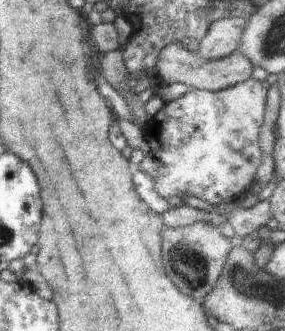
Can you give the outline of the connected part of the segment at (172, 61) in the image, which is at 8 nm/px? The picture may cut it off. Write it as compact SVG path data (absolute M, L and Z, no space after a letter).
M168 43L158 55L155 64L155 77L164 85L174 82L184 82L190 88L217 91L244 82L251 77L253 64L238 50L231 55L214 59L199 60L196 53L183 47L181 43Z

